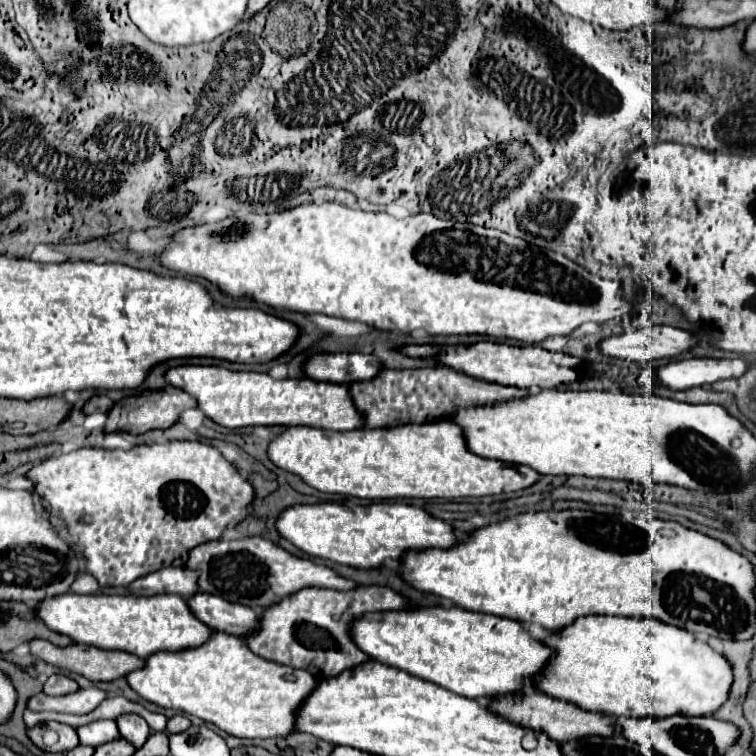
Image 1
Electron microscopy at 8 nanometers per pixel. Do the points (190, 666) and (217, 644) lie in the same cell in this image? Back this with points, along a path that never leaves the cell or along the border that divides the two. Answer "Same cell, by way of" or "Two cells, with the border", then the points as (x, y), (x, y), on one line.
Same cell, by way of (201, 651)

